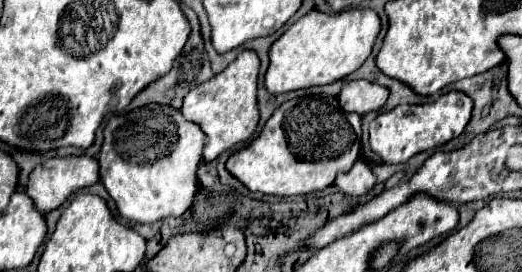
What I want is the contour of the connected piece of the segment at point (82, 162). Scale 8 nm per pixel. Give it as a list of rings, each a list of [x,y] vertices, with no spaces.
[[[88,155],[52,157],[52,159],[46,159],[44,163],[40,163],[30,173],[30,181],[28,181],[26,193],[32,197],[32,201],[34,201],[38,211],[48,213],[48,211],[60,207],[76,189],[90,187],[90,185],[94,185],[98,181],[100,181],[100,167],[98,167],[98,161],[94,157],[88,157]]]

